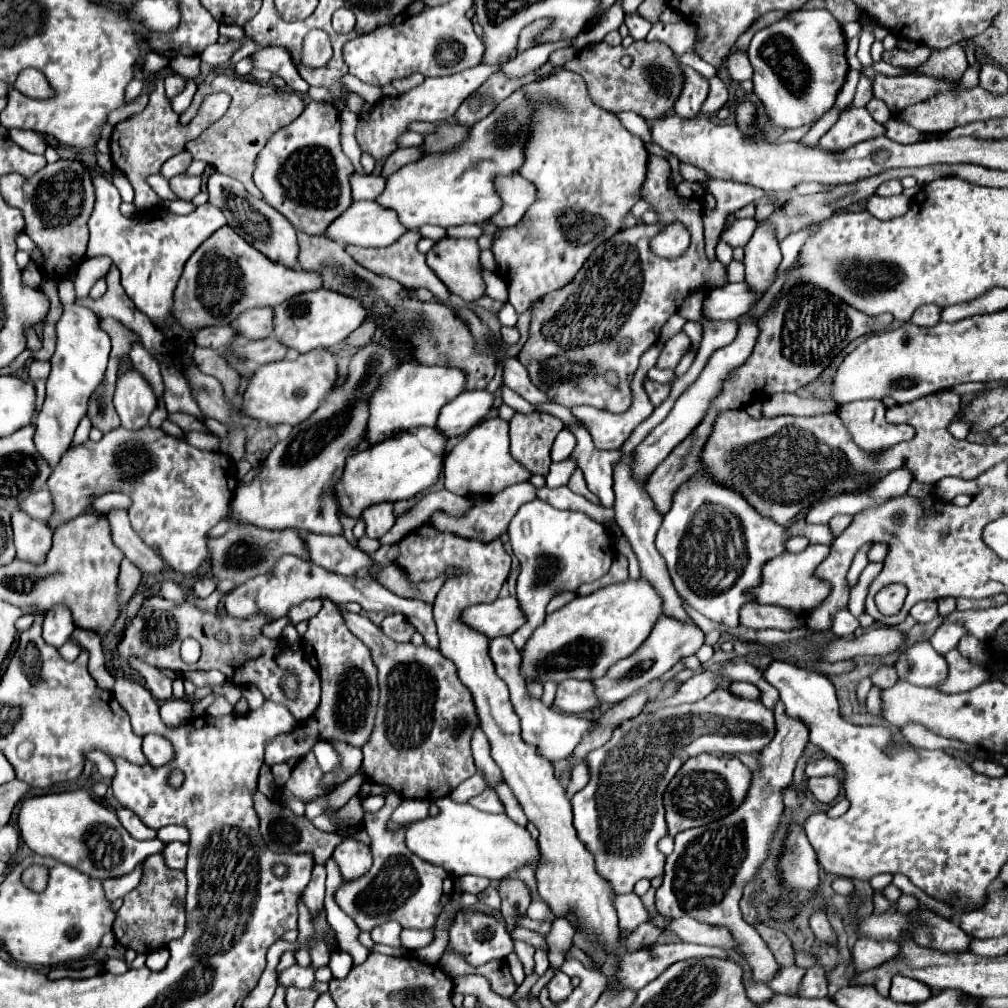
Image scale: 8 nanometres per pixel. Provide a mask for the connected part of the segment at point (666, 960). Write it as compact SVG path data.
M674 943L674 945L652 945L636 953L620 957L618 981L628 989L642 989L646 983L656 979L672 963L690 957L728 957L720 947L704 947L694 943Z

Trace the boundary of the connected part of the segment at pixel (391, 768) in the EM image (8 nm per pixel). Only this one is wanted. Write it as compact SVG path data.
M344 611L346 627L370 649L372 661L378 669L378 709L374 717L374 729L370 739L362 745L362 767L366 777L372 783L386 785L394 793L402 795L404 799L440 799L450 795L462 781L474 775L474 759L470 751L470 737L472 729L478 727L476 711L472 705L472 695L456 677L456 667L448 661L438 649L428 645L412 645L412 643L398 643L388 639L378 625L370 619L360 617L358 613Z

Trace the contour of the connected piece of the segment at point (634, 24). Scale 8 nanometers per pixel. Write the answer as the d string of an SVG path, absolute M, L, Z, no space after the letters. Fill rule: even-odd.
M630 13L624 17L624 23L628 25L630 33L632 33L632 39L634 41L640 41L640 39L646 39L648 31L650 31L650 23L646 19L642 19L638 13Z

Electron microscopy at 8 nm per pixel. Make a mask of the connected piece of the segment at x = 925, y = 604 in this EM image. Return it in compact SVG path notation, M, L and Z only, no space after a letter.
M920 601L910 609L910 615L916 619L916 623L930 623L934 617L938 617L938 605L936 601Z

